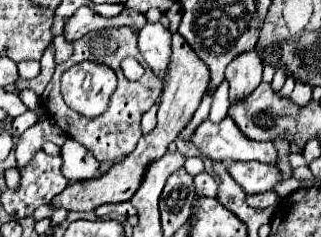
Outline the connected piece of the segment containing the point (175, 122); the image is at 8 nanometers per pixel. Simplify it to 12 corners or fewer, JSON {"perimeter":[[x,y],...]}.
{"perimeter":[[173,34],[157,128],[95,180],[73,182],[53,208],[127,202],[145,170],[191,122],[207,66]]}

